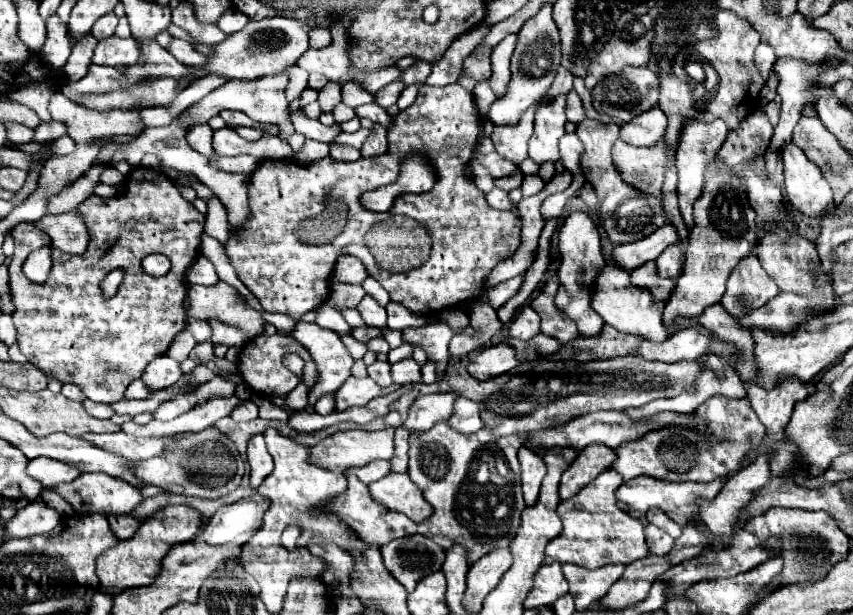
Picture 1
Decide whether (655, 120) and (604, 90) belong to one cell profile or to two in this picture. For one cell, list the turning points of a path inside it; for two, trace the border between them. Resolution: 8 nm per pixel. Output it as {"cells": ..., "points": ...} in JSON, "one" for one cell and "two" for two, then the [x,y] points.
{"cells":"two","points":[[624,122],[629,122],[631,119],[633,119],[633,117],[637,117],[637,115],[640,115],[641,113],[649,111],[649,109],[658,106]]}

